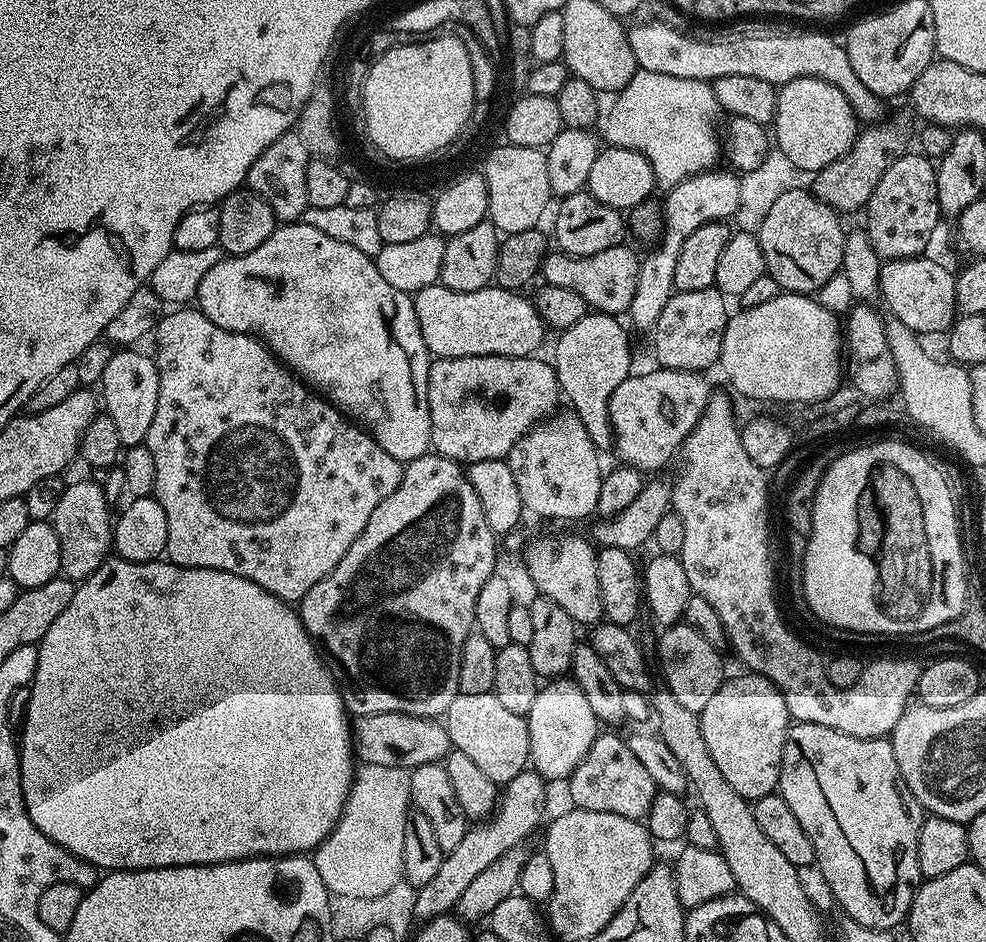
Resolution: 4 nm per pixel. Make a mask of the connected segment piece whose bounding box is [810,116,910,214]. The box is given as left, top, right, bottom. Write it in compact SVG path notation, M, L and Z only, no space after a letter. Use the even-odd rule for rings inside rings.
M896 116L893 120L888 118L883 122L872 122L865 128L868 128L865 132L864 129L857 131L855 142L846 154L842 154L842 158L830 162L830 166L815 173L815 179L810 187L817 198L840 214L856 212L859 208L861 211L867 205L870 194L874 194L874 186L878 186L882 174L886 174L892 163L905 155L910 148L908 120L904 116Z

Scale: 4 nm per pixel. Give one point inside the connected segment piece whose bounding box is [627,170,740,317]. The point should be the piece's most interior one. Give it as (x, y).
(712, 195)

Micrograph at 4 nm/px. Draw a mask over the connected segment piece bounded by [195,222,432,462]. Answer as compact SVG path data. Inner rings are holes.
M303 222L281 223L258 246L258 250L250 250L250 254L241 256L225 255L202 278L202 286L198 286L195 303L200 312L214 322L214 326L222 326L222 330L230 330L238 334L255 336L257 340L263 342L309 389L315 390L329 404L340 409L345 417L351 418L359 427L363 428L369 436L373 436L390 454L390 458L401 462L416 460L419 456L429 455L432 448L432 423L430 422L430 406L428 405L428 369L430 367L430 353L426 342L422 338L422 330L418 326L416 311L412 305L413 297L402 290L394 290L382 274L378 274L378 266L375 259L362 250L354 250L354 246L346 246L346 242L338 242L335 238L330 238L327 234L322 234L322 230L314 230L314 226Z

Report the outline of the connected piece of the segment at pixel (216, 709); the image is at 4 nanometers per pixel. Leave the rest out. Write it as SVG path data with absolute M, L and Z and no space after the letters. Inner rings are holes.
M109 558L102 566L98 566L98 570L94 570L94 574L79 581L74 598L70 598L70 606L66 606L66 610L62 610L62 614L58 614L58 618L54 618L54 626L50 626L50 630L46 630L46 634L40 639L38 666L30 685L30 691L27 693L27 695L29 694L28 713L24 716L24 733L19 733L18 736L20 785L30 822L34 822L34 826L39 832L46 834L46 838L50 838L66 851L73 852L80 860L90 862L98 870L114 872L137 872L143 868L173 868L191 864L225 864L235 860L248 860L252 856L295 856L311 853L334 830L344 809L346 798L352 789L354 775L352 730L350 716L345 709L344 697L338 687L337 677L333 673L333 677L328 673L327 666L320 661L321 653L318 651L317 645L304 629L304 623L293 609L291 612L288 608L291 607L285 601L262 590L262 586L258 586L238 574L209 568L180 568L171 562L135 564L129 560Z

